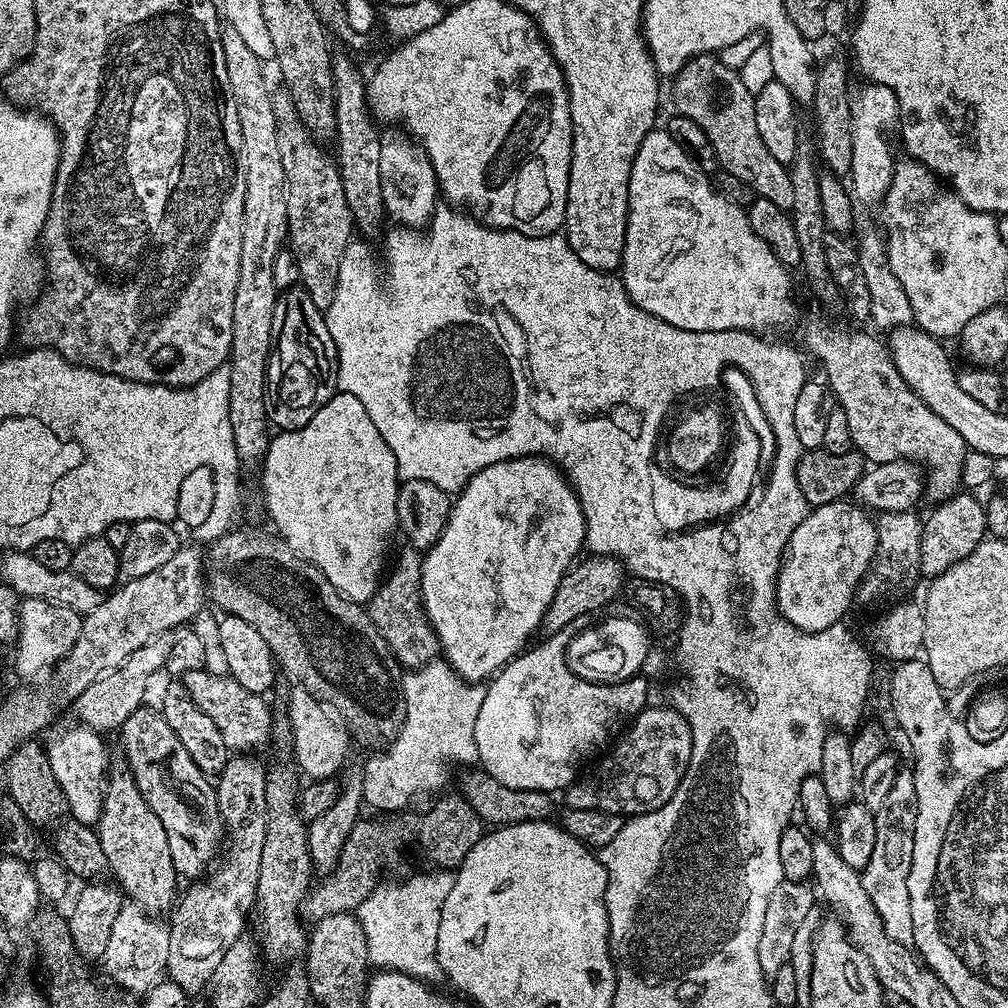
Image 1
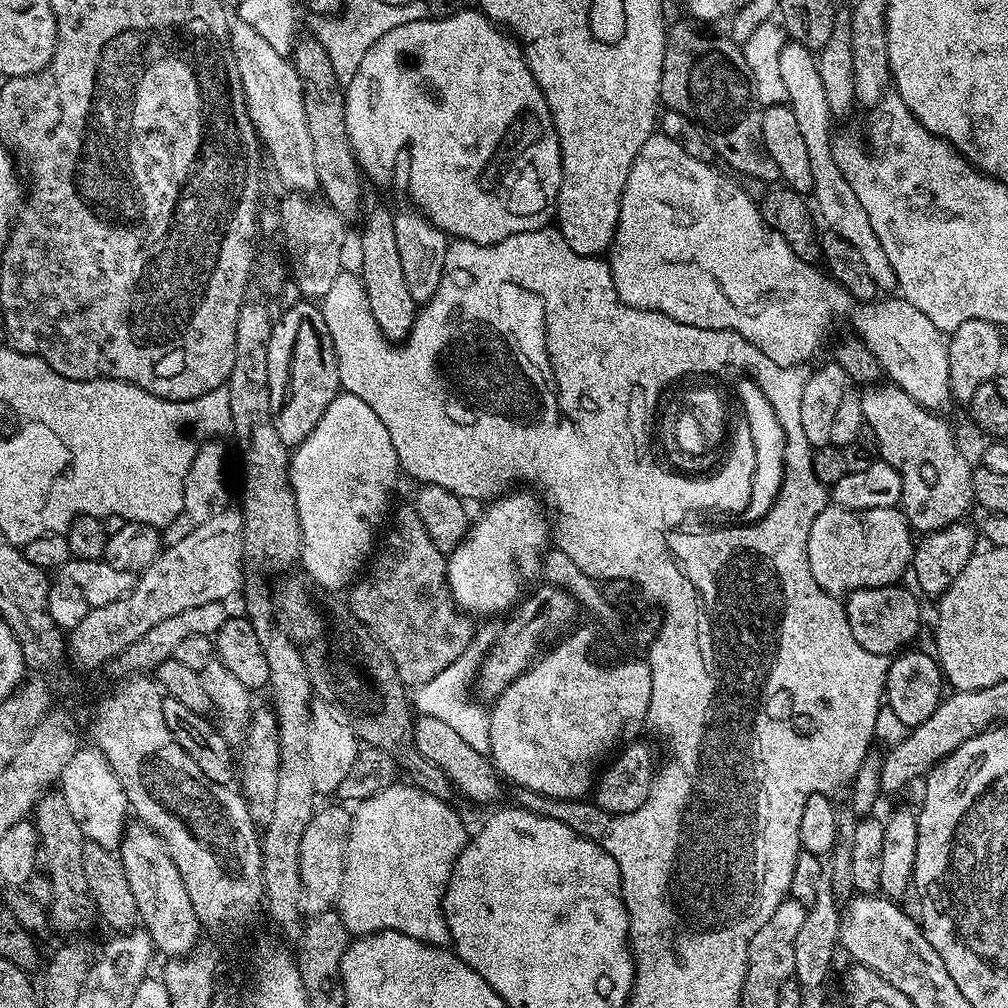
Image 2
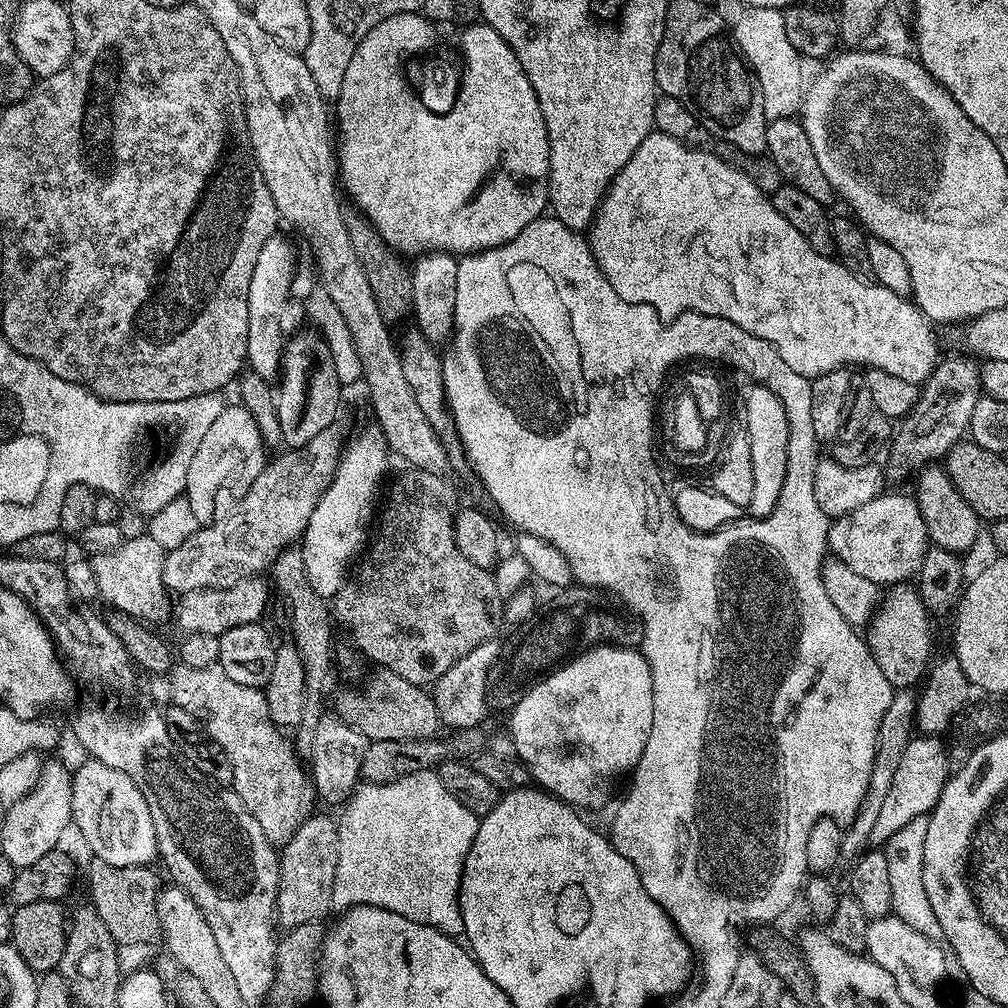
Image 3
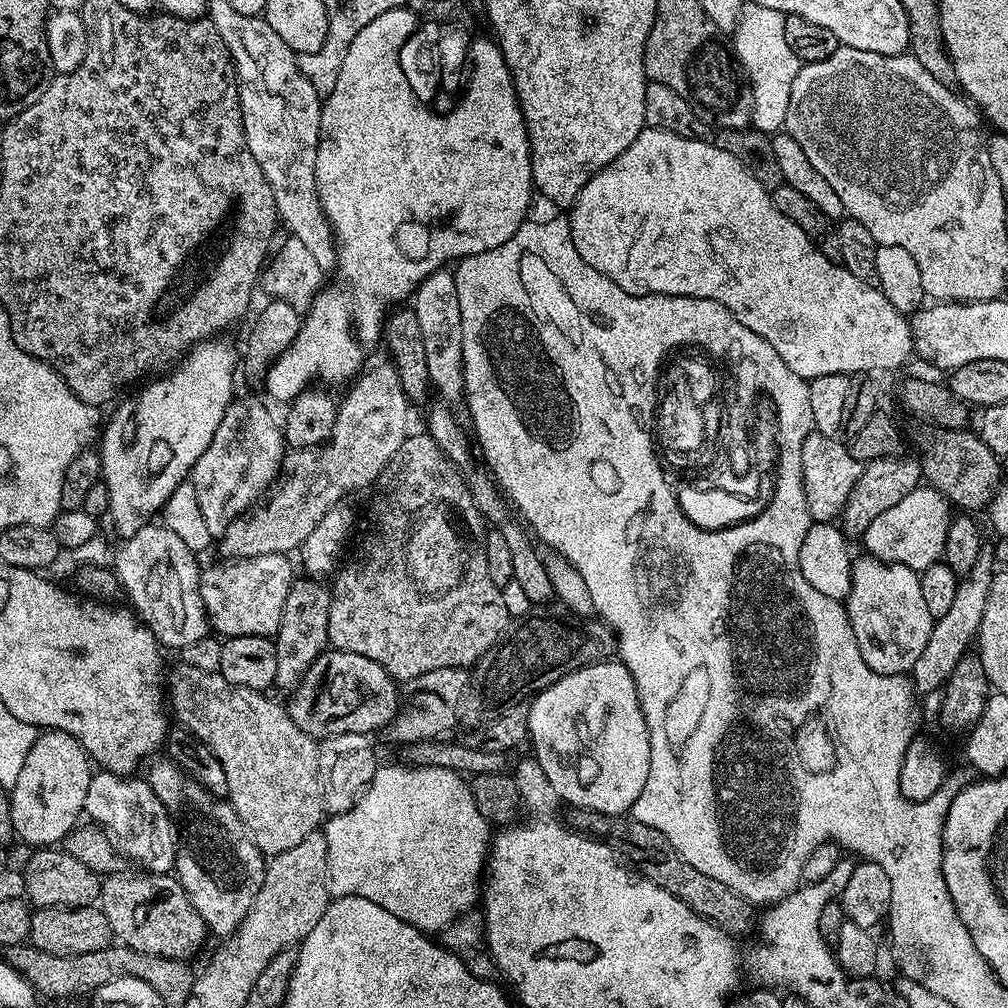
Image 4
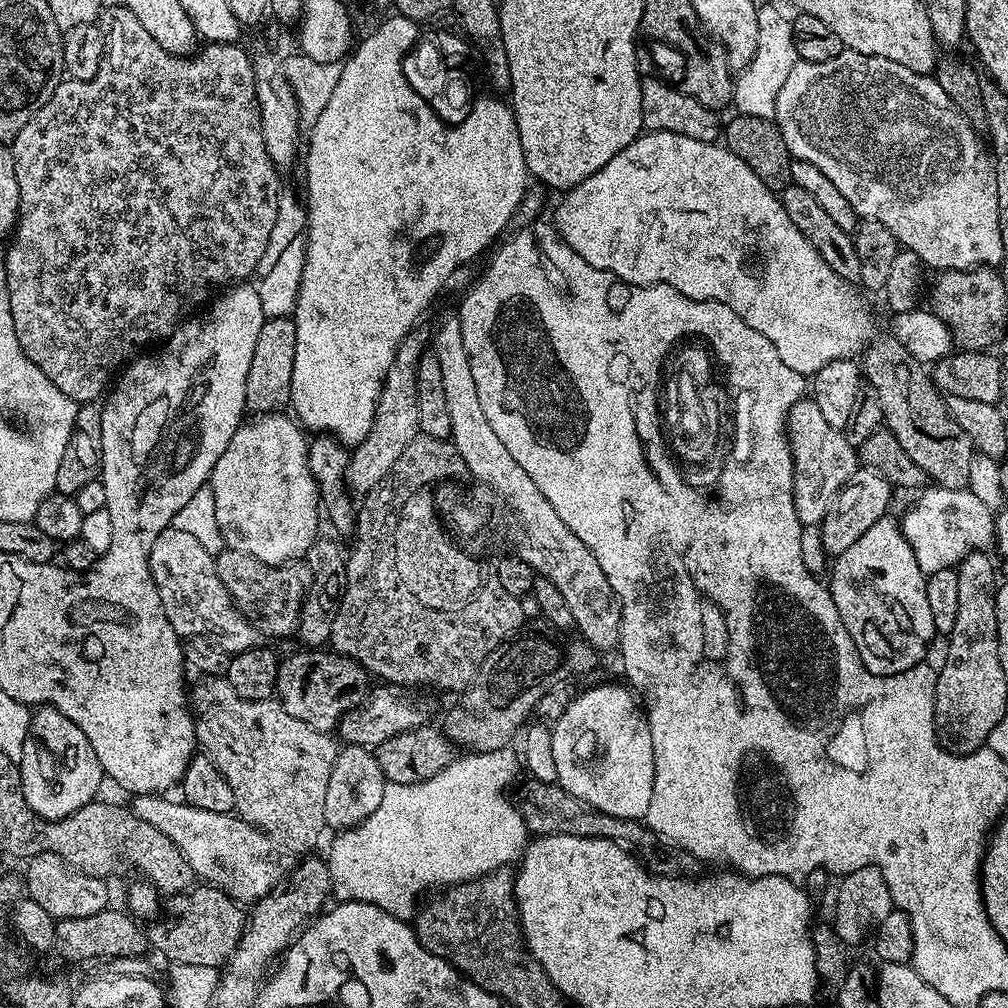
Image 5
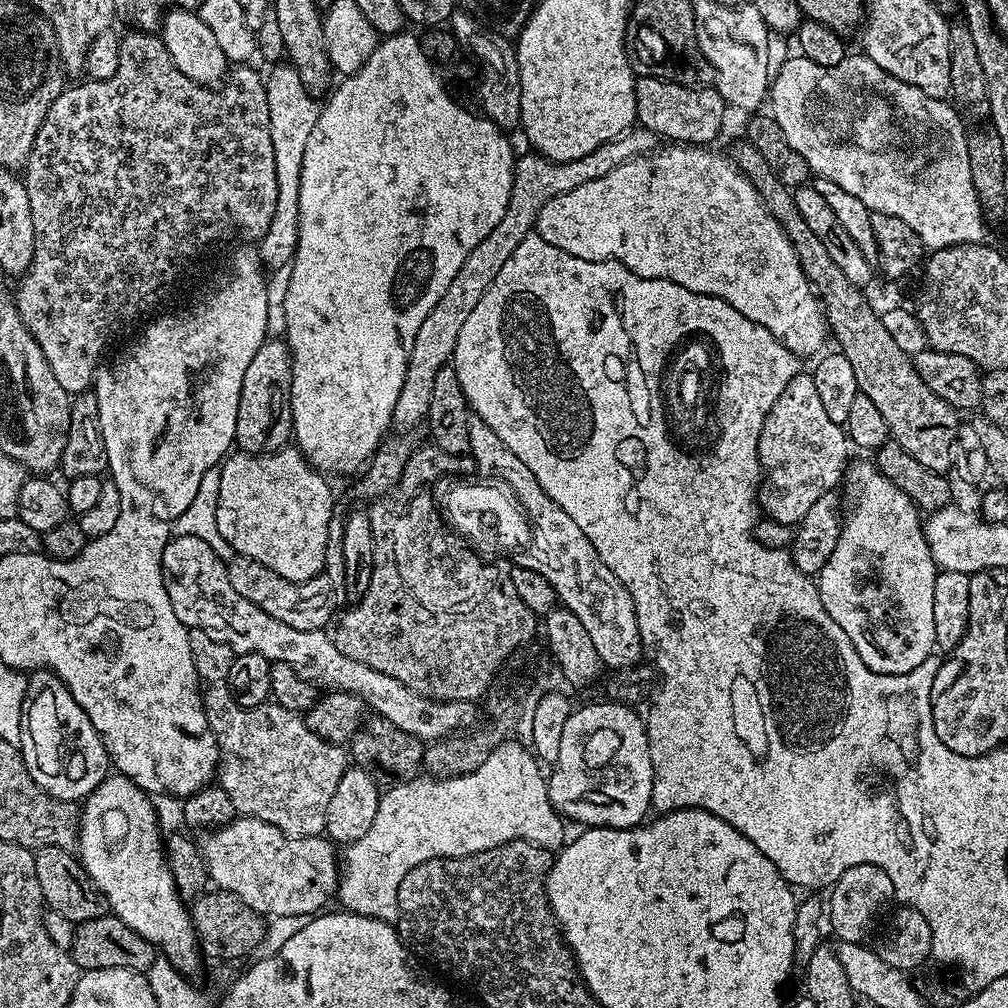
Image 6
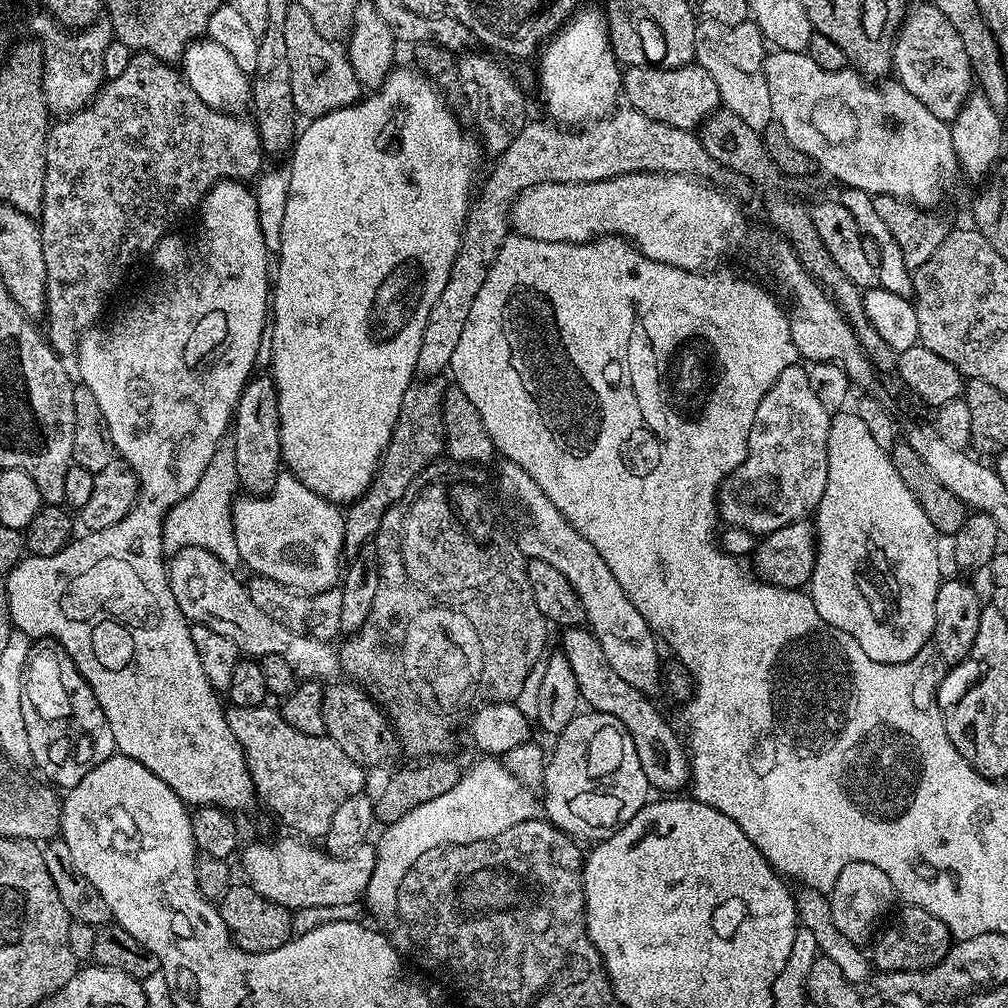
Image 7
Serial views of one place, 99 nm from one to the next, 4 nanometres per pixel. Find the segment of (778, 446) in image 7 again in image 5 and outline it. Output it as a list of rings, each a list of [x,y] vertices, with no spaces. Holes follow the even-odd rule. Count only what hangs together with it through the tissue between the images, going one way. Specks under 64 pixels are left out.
[[[811,398],[800,400],[788,411],[786,425],[788,445],[794,462],[794,506],[801,525],[821,525],[826,518],[830,502],[856,474],[858,452],[844,437],[843,431],[830,422],[818,410]]]

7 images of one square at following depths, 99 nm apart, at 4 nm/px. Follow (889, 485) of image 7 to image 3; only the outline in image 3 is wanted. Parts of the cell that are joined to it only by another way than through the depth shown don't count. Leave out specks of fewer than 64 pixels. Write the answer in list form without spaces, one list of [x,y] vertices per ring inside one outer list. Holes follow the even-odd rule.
[[[892,586],[887,589],[870,622],[872,630],[867,631],[866,639],[869,650],[874,654],[874,662],[878,662],[878,670],[886,674],[886,682],[890,682],[893,689],[915,689],[915,684],[919,685],[928,676],[930,661],[934,656],[931,622],[930,614],[920,601],[920,593],[915,587]]]

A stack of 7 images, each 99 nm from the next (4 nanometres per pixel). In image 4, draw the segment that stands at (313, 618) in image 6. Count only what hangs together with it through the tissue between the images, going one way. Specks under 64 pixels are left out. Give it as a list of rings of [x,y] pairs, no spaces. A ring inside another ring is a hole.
[[[275,552],[241,560],[228,558],[223,561],[225,564],[216,564],[213,568],[205,567],[200,573],[200,597],[204,603],[204,610],[208,613],[209,625],[224,638],[229,636],[275,637],[276,631],[282,626],[282,614],[286,610],[286,594],[290,594],[290,586],[294,579],[292,564],[288,560],[291,559],[285,553]]]

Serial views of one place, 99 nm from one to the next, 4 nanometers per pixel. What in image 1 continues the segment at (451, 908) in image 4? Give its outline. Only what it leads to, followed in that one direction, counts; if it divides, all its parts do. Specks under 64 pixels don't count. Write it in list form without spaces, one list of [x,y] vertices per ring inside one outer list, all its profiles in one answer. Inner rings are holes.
[[[449,871],[424,872],[401,884],[377,884],[354,913],[362,930],[366,930],[369,961],[378,964],[379,969],[405,972],[415,980],[432,982],[435,976],[439,977],[440,964],[436,961],[438,922],[442,922],[442,906],[455,881],[455,875]]]

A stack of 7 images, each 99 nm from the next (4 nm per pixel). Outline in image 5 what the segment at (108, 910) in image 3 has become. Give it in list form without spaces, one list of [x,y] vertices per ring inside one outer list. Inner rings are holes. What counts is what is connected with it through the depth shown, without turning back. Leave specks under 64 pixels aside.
[[[196,886],[169,896],[163,901],[162,916],[163,912],[164,920],[155,921],[157,924],[150,931],[150,936],[155,943],[156,940],[160,943],[161,954],[172,964],[219,969],[232,956],[246,923],[245,909],[216,886]]]

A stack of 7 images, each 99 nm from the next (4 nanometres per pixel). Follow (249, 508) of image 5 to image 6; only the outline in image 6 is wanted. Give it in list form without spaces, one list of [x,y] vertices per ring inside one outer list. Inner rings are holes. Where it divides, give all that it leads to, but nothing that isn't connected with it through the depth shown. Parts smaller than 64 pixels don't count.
[[[285,446],[276,452],[259,454],[236,450],[219,465],[219,470],[218,531],[232,546],[233,553],[262,562],[262,566],[274,570],[274,574],[291,580],[313,580],[325,571],[326,538],[334,518],[332,488],[299,448]]]

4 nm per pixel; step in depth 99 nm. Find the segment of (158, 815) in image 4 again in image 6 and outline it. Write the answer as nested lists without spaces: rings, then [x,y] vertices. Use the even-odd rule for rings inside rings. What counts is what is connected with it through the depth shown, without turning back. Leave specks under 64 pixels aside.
[[[240,816],[237,819],[230,821],[226,826],[209,831],[205,840],[202,840],[202,851],[204,853],[204,861],[208,867],[209,881],[217,889],[234,894],[237,900],[241,900],[246,906],[250,906],[250,910],[260,913],[265,918],[274,916],[285,916],[286,914],[302,914],[303,916],[311,917],[313,914],[319,913],[325,907],[324,903],[328,899],[335,897],[338,892],[338,852],[334,847],[333,841],[319,836],[288,836],[282,830],[278,830],[278,826],[270,826],[266,822],[262,822],[253,816]]]

